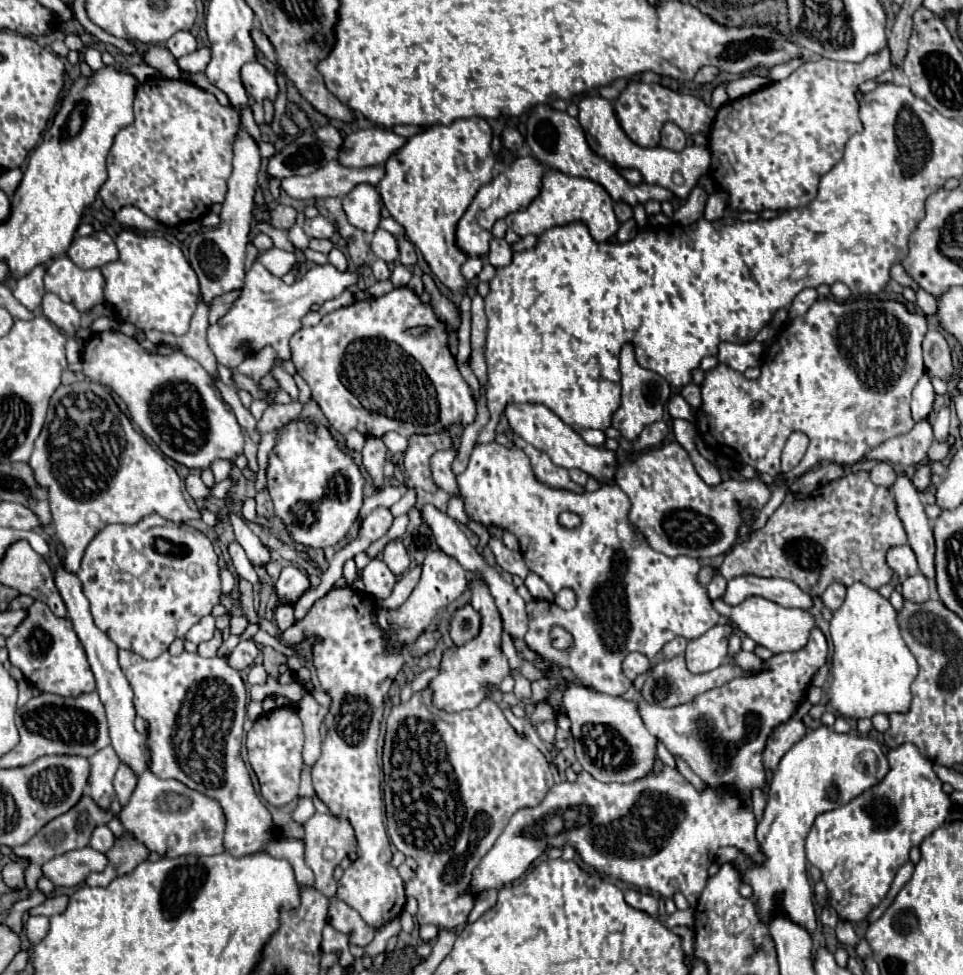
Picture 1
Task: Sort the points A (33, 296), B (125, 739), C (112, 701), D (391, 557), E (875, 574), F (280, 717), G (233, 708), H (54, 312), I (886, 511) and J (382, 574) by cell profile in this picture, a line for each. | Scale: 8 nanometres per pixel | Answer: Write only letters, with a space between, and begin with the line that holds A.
A
B C
D
E I
F
G
H
J

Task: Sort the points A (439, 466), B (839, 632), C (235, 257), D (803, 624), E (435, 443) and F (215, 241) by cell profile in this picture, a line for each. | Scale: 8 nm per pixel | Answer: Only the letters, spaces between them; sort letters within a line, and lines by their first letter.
A
B
C F
D
E

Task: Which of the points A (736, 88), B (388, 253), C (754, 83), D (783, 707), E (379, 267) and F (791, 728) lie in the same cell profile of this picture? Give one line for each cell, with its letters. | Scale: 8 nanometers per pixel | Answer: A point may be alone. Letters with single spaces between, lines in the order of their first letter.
A C
B
D
E
F

